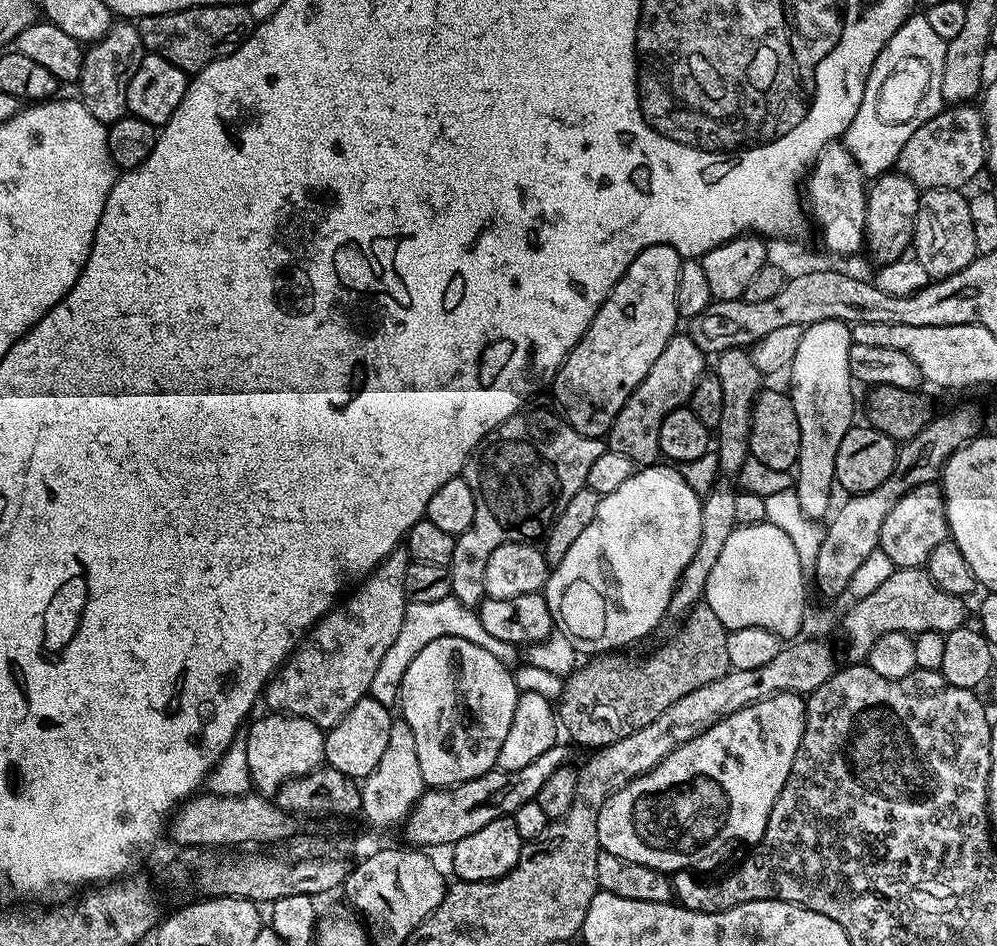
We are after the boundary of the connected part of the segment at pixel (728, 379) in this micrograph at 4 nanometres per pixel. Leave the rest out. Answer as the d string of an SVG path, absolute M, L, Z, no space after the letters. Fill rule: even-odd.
M743 348L726 350L715 357L714 374L722 382L722 422L714 436L714 451L720 460L721 473L736 472L749 459L748 436L752 432L752 404L762 391L762 377L752 360L751 351Z

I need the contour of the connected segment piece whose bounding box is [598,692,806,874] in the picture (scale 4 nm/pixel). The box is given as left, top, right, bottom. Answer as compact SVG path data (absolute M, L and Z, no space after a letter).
M779 692L765 700L754 702L726 718L722 718L710 730L698 734L690 742L683 744L678 750L670 753L666 759L654 770L639 776L637 780L632 780L624 788L619 790L604 803L602 810L598 814L598 842L603 851L614 854L618 858L626 858L626 862L638 862L642 866L650 866L654 870L671 874L674 872L686 872L689 870L700 870L696 868L708 868L711 864L716 864L720 860L720 855L731 846L735 840L741 840L747 846L755 846L764 837L766 822L770 818L770 810L782 790L786 786L786 778L794 766L794 758L798 754L798 746L802 742L804 733L804 710L806 700L803 696L797 696L795 692Z

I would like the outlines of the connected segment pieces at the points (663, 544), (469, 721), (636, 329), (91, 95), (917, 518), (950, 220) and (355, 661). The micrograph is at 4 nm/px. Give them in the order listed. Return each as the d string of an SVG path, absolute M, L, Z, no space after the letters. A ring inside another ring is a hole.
M664 462L641 467L614 494L600 497L594 522L566 550L566 558L549 571L542 591L550 606L553 625L568 636L580 654L627 649L627 644L650 635L660 619L668 616L672 591L680 581L682 570L690 566L690 558L694 558L701 538L702 496L686 482L683 471Z
M456 636L440 637L419 651L418 656L414 658L410 666L407 666L405 677L402 678L398 711L400 710L399 715L410 726L414 734L414 746L418 746L418 766L422 766L422 778L428 788L452 788L455 784L461 784L470 778L478 778L496 768L498 750L502 750L502 742L506 742L506 734L510 734L510 722L514 722L517 695L518 689L513 669L500 664L489 650L484 650L473 642Z
M665 244L650 246L630 262L626 274L612 287L612 293L590 322L586 334L562 362L550 392L556 395L559 411L578 434L607 437L618 410L646 378L666 342L677 335L676 295L682 257Z
M116 22L109 31L94 44L87 45L82 62L82 74L78 81L79 100L86 110L94 114L104 125L110 125L115 120L121 120L128 112L126 90L134 70L142 62L145 55L144 43L138 34L136 24L132 22Z
M923 484L898 498L898 502L894 502L894 510L886 514L886 522L882 522L880 531L879 551L884 552L896 568L924 568L928 563L930 550L934 550L938 542L947 539L948 518L941 485Z
M925 188L920 193L911 247L914 249L914 259L930 278L958 274L958 270L970 266L970 262L978 255L974 242L974 224L970 222L969 197L964 194L954 188Z
M407 551L391 552L369 576L355 585L353 596L345 595L321 620L313 624L308 635L296 645L291 656L277 668L262 693L273 713L301 716L325 730L333 728L348 711L369 695L374 674L381 665L386 650L393 646L406 615L406 570L410 563Z

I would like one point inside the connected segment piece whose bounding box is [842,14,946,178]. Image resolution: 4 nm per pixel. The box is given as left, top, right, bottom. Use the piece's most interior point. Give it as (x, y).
(904, 88)

